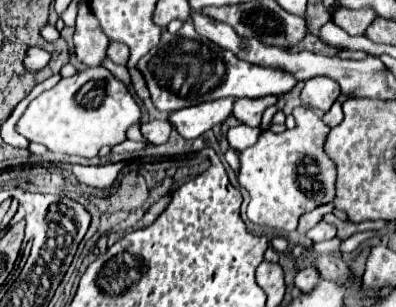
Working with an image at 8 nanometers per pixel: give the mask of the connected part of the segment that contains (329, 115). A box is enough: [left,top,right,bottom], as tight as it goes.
[322,102,342,126]

